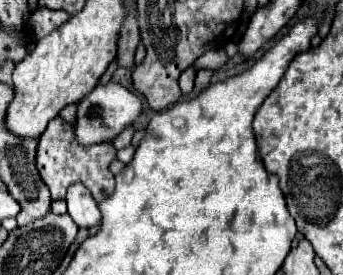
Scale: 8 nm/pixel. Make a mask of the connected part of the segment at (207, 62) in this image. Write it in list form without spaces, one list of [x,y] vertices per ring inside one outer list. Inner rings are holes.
[[[210,50],[210,52],[206,52],[202,58],[198,58],[198,60],[194,62],[194,68],[196,68],[196,70],[200,70],[200,68],[218,70],[218,68],[222,68],[226,62],[228,62],[228,56],[226,56],[224,50]]]

